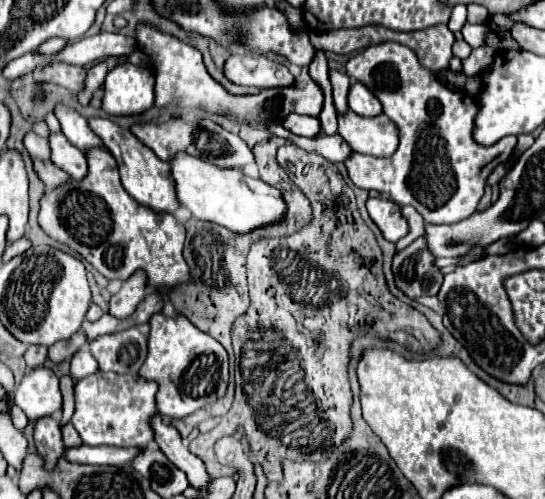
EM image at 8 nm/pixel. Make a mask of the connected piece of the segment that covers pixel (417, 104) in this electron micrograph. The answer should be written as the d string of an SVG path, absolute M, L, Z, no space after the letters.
M380 43L364 49L362 53L354 55L348 61L346 71L350 77L354 77L356 81L364 83L368 89L374 91L374 95L382 103L382 111L398 127L398 139L400 139L398 149L390 157L370 157L360 153L350 153L344 165L348 169L348 177L352 179L352 183L366 191L374 189L382 195L390 195L390 199L400 207L412 205L424 217L426 223L434 225L458 223L466 219L466 213L476 211L476 205L484 195L488 175L494 171L496 165L507 162L516 147L517 137L508 135L492 147L476 145L472 139L474 117L478 113L476 101L468 93L446 89L436 79L434 73L430 73L426 67L420 65L416 53L400 43Z

